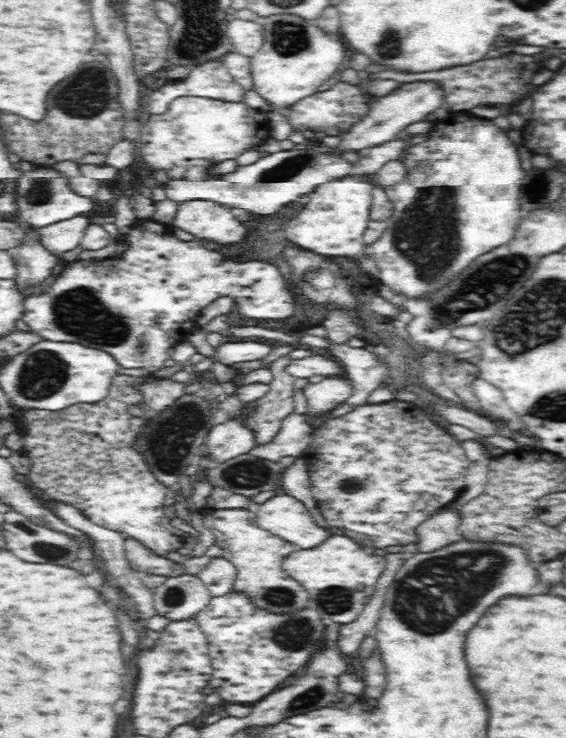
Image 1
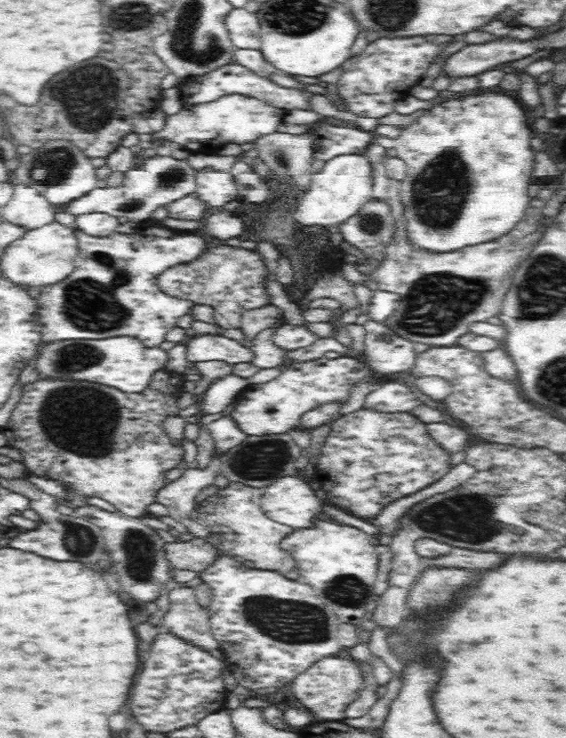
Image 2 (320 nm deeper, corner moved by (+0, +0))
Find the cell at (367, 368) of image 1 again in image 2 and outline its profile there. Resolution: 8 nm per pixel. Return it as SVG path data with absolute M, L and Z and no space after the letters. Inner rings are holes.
M367 318L365 350L358 354L378 376L407 375L413 368L417 353L414 343L390 331L384 322Z

